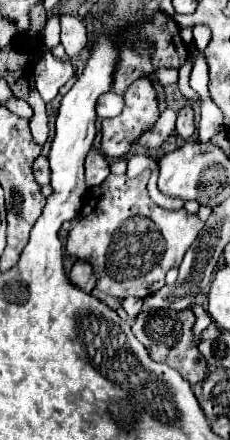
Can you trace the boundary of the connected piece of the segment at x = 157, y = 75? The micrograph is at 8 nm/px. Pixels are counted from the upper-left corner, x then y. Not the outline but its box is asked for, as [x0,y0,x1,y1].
[151,68,178,87]

